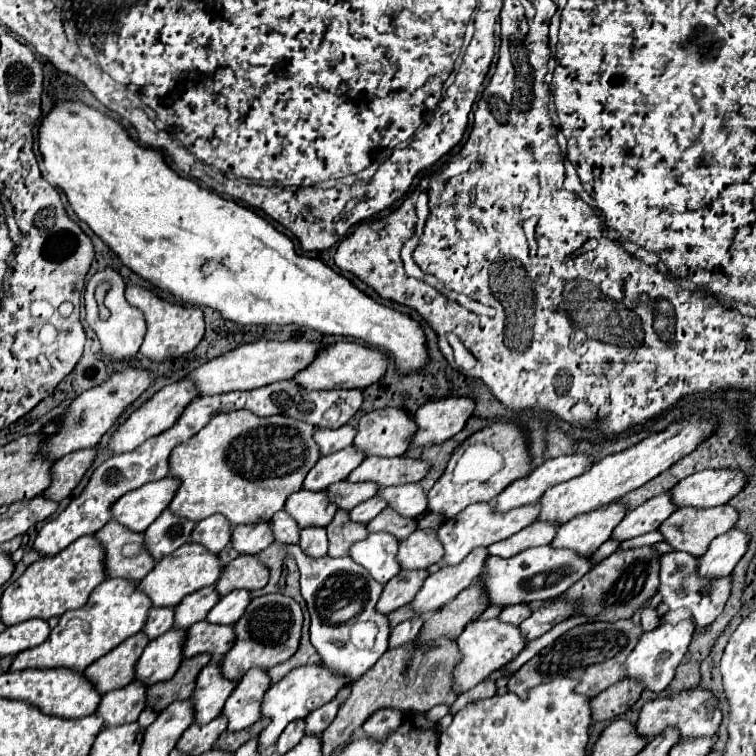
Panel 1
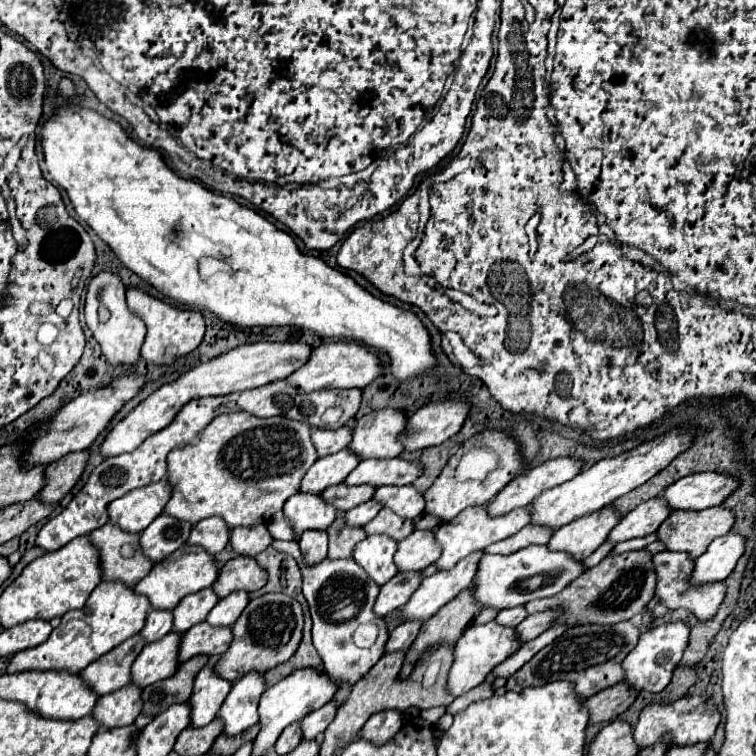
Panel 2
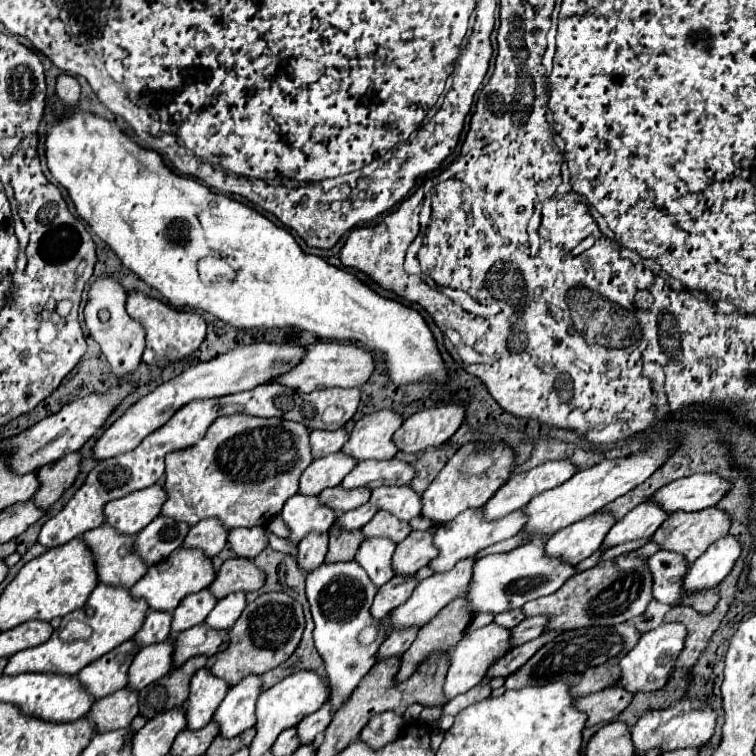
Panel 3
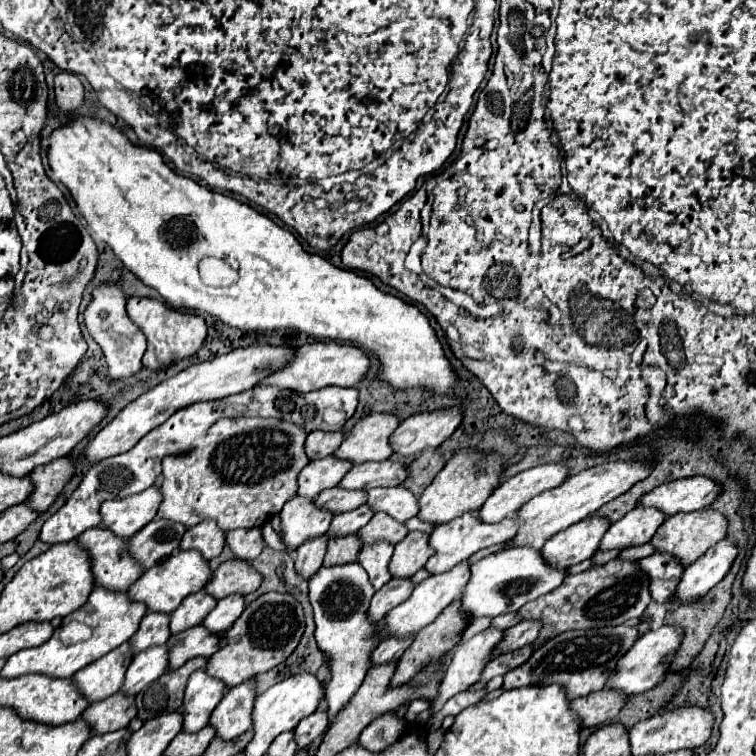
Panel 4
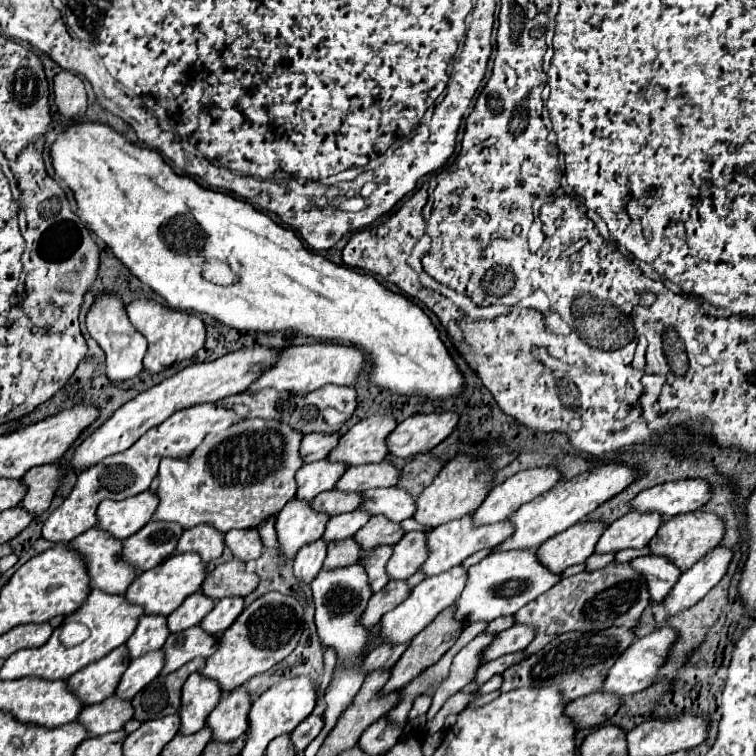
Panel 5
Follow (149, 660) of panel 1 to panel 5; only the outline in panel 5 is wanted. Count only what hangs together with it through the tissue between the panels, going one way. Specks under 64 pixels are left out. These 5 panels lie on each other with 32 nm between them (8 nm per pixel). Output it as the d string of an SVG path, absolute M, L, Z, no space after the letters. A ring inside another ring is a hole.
M162 648L152 650L150 654L142 654L140 658L134 658L130 662L128 670L124 672L120 684L118 684L116 696L124 698L124 700L134 698L144 686L148 686L154 678L160 676L162 668L164 668L164 652L162 652Z

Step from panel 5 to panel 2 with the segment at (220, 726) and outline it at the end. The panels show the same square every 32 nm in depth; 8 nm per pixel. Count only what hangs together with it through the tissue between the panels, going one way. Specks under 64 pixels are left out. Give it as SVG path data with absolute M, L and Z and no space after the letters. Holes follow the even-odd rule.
M262 672L246 674L238 680L222 704L218 718L224 720L226 734L240 734L258 722L258 700L266 690L266 680Z

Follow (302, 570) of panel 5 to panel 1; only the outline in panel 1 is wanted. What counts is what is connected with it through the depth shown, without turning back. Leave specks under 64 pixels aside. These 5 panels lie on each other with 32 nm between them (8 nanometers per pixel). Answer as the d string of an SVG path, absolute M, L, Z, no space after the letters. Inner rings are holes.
M310 526L306 530L300 530L300 548L312 556L312 558L320 558L326 554L328 550L328 538L326 538L326 528L318 528L318 526Z

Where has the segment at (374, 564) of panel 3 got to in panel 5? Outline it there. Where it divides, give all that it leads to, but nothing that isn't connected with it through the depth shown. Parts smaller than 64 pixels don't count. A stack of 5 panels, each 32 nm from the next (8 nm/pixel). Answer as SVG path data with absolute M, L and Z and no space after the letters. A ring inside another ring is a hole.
M388 544L376 546L374 550L362 552L362 556L360 556L360 562L366 566L368 582L374 592L382 590L386 586L386 582L390 580L386 574L386 562L390 560L390 556L392 556L392 546L388 546Z

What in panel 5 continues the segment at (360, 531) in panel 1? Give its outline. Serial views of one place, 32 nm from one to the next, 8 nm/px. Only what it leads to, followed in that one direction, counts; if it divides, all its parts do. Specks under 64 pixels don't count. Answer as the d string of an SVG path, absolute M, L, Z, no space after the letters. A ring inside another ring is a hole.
M346 538L342 542L332 542L328 544L328 554L324 560L324 568L332 570L338 566L350 566L356 564L360 558L362 548L358 546L358 542L354 538Z

